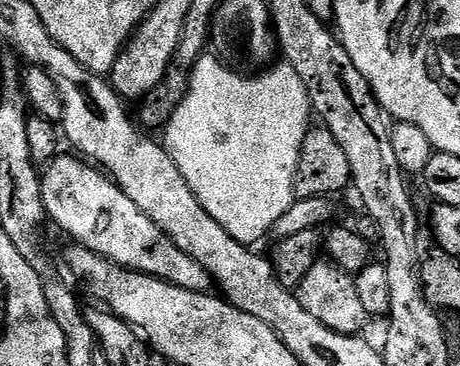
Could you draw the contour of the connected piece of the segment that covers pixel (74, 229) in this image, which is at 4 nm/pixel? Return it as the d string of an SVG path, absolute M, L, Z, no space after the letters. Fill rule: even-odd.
M77 156L74 157L55 157L41 174L42 202L47 218L53 224L55 221L71 237L71 242L92 250L113 265L121 265L123 269L131 269L137 273L147 273L150 277L158 277L161 281L184 287L193 293L205 293L211 288L210 276L200 267L200 263L184 255L184 251L180 251L180 247L176 247L176 243L172 243L172 239L168 239L168 235L164 235L160 227L156 227L156 223L152 223L152 219L148 219L148 215L144 215L144 211L140 211L136 203L132 203L132 199L128 199L128 195L124 195L120 186L115 185L101 169Z

